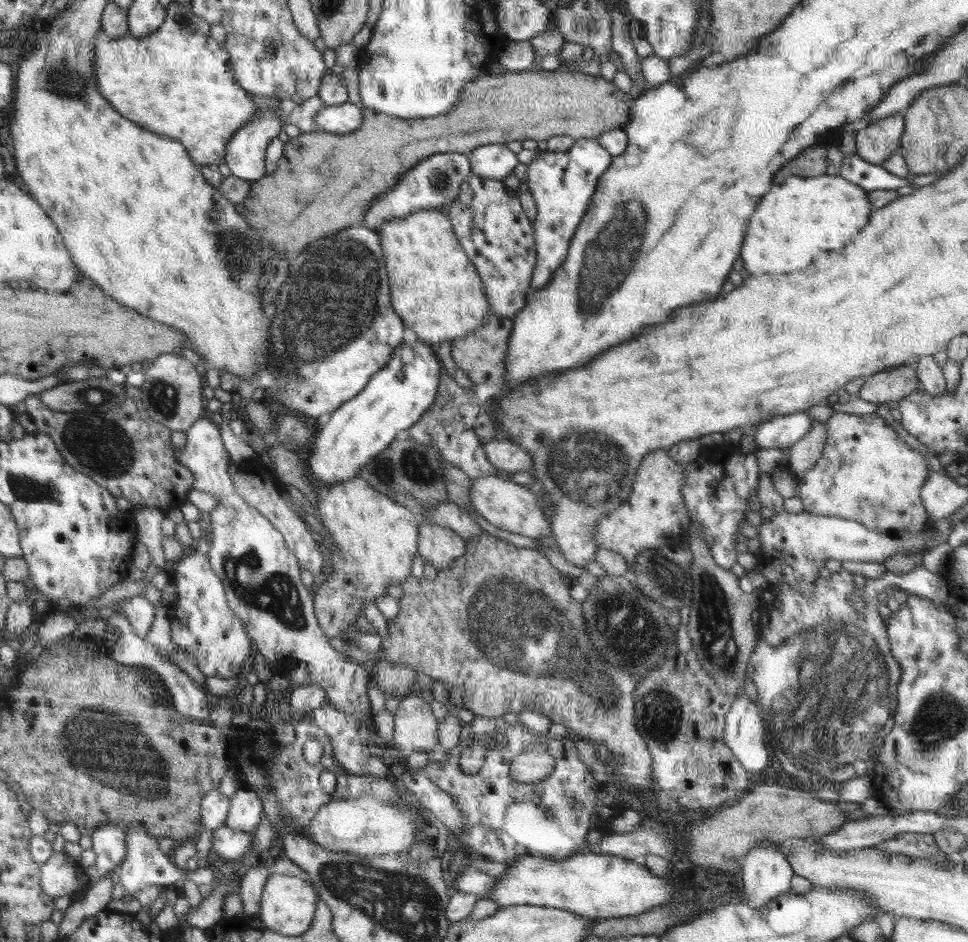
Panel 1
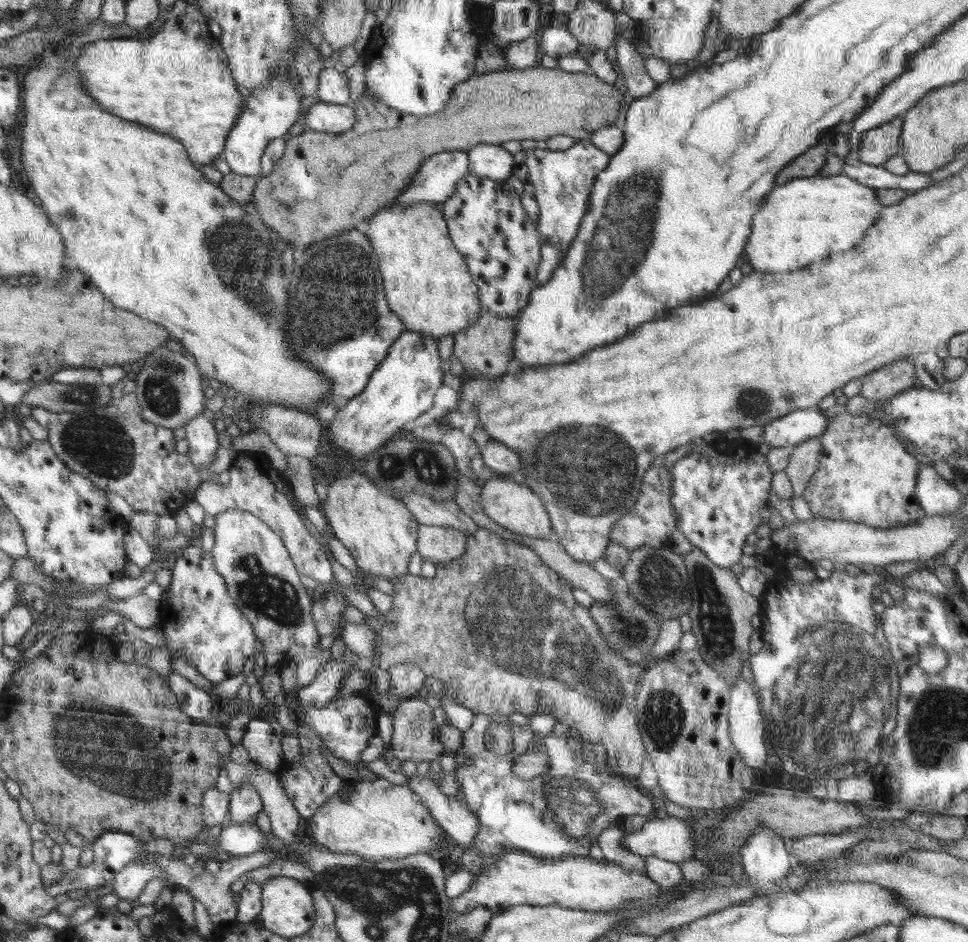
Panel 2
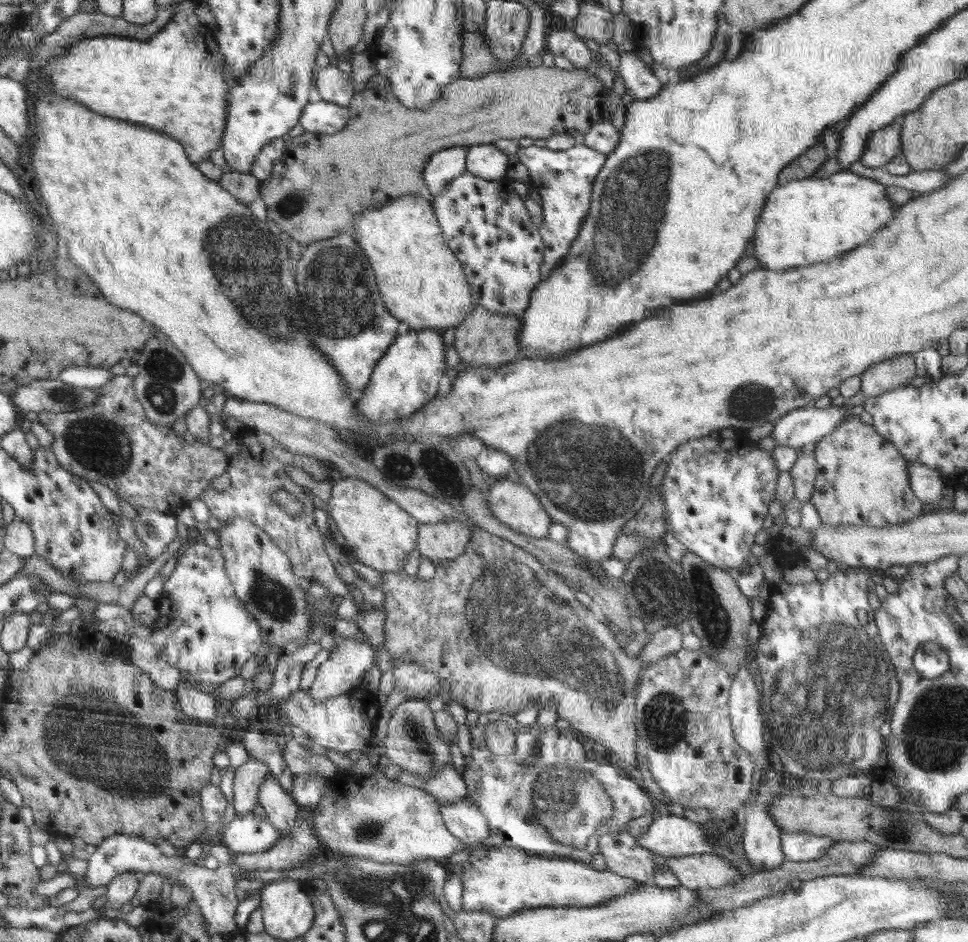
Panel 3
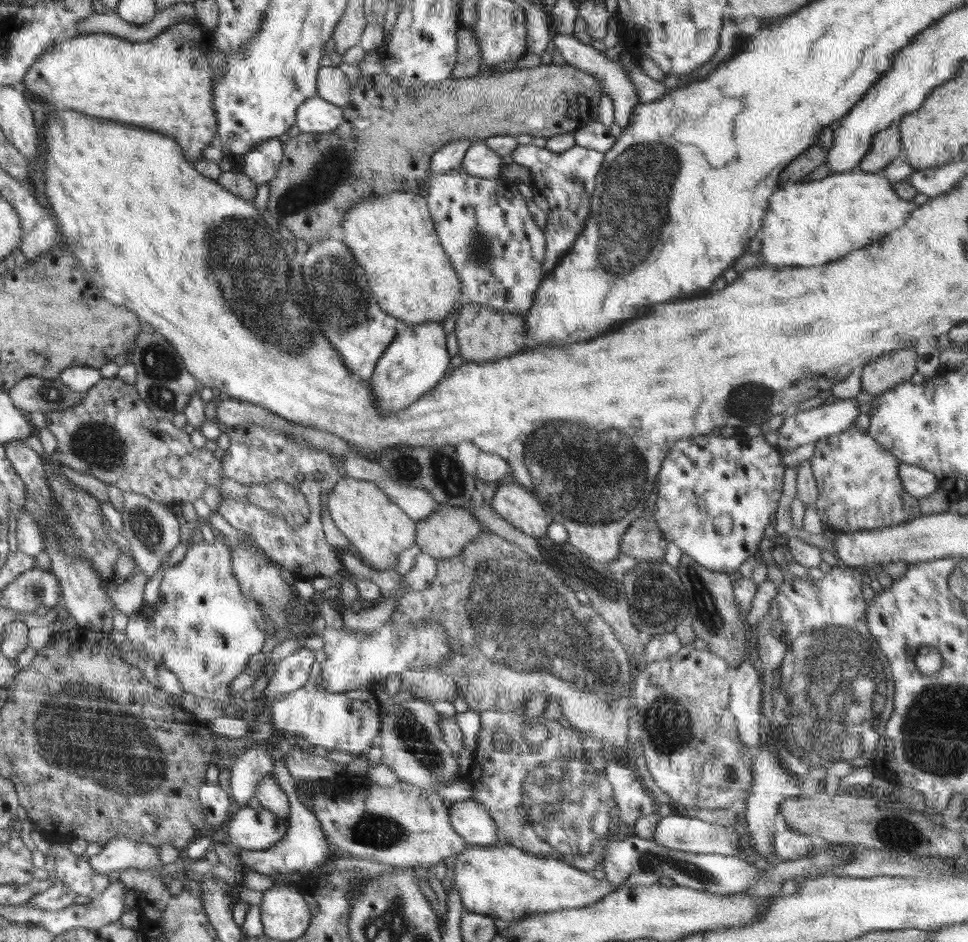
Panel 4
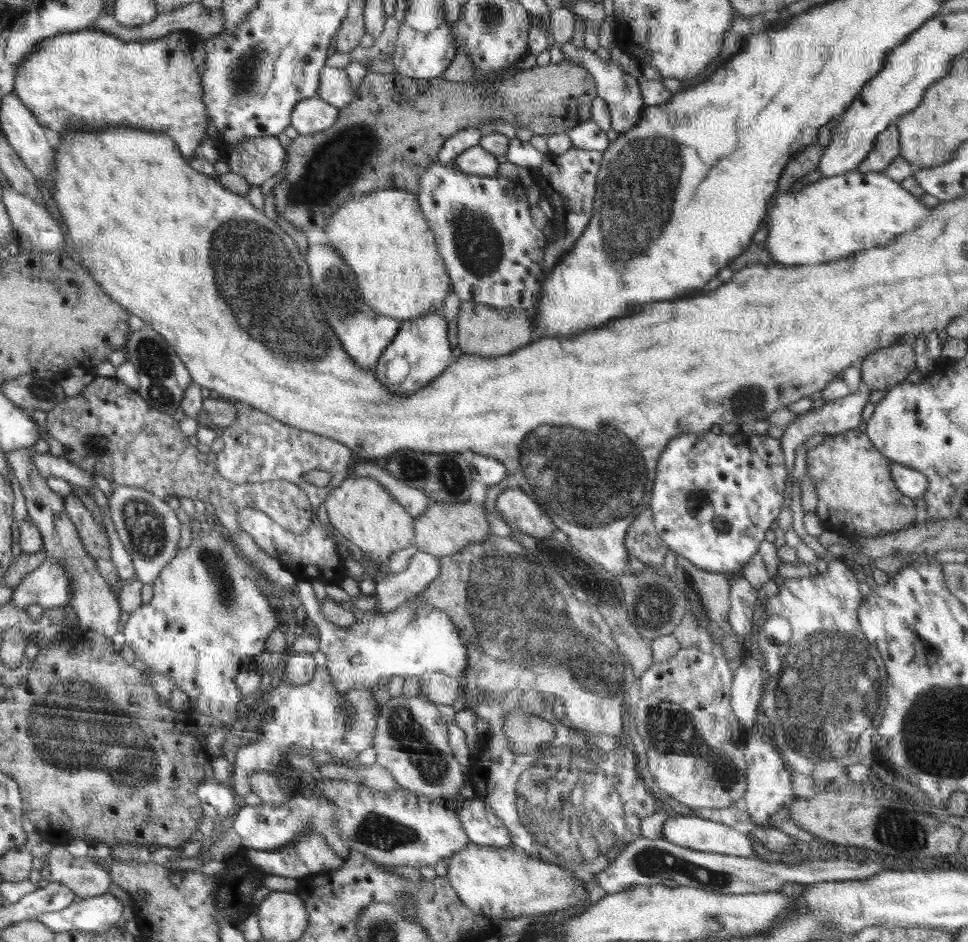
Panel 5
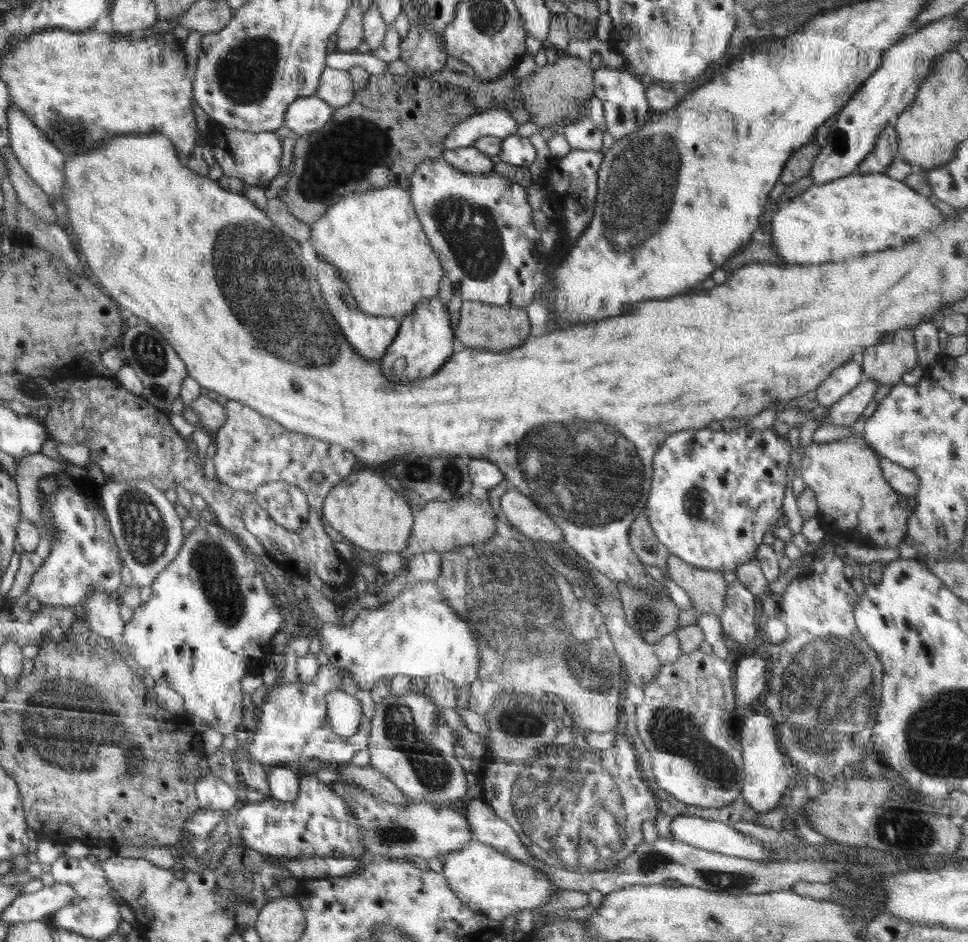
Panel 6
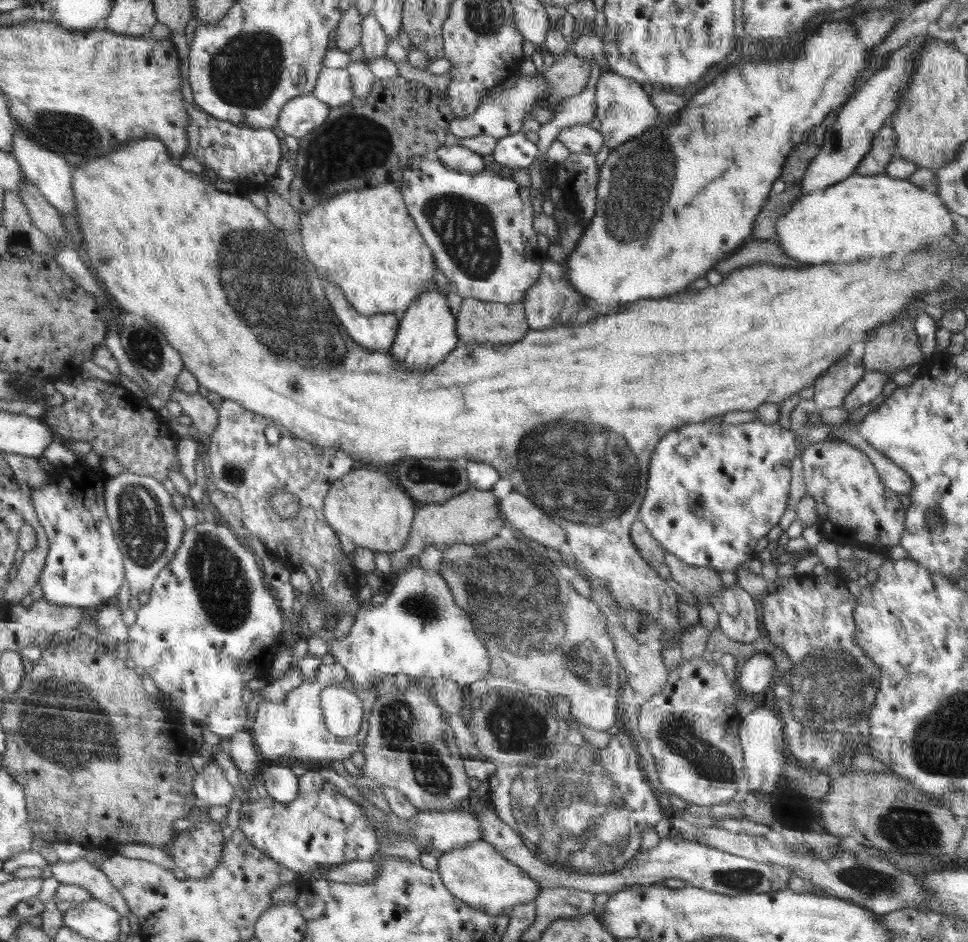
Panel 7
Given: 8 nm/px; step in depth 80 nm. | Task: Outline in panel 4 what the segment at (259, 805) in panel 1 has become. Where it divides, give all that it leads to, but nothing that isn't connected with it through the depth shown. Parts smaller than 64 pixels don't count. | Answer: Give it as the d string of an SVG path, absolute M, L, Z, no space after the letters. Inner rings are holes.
M251 744L238 756L236 763L230 770L230 782L232 787L232 799L236 801L237 809L248 807L248 801L255 796L257 785L264 777L275 770L275 762L268 748L255 748Z

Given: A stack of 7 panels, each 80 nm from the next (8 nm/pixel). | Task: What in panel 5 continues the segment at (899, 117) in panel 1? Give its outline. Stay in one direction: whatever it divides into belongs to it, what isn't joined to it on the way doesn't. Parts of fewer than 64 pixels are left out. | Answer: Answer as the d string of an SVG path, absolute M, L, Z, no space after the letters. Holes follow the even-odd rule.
M890 123L876 137L874 148L857 166L860 172L882 172L900 154L899 130L896 123Z

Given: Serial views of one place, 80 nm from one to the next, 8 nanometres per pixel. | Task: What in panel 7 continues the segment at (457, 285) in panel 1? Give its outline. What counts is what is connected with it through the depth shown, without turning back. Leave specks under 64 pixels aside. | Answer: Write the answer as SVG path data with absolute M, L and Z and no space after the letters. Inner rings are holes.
M384 183L372 188L348 190L323 203L300 212L300 236L296 237L306 250L322 278L336 282L344 296L365 316L396 312L404 314L421 293L435 285L433 279L437 265L424 237L420 234L414 217L407 207L406 198L397 183Z

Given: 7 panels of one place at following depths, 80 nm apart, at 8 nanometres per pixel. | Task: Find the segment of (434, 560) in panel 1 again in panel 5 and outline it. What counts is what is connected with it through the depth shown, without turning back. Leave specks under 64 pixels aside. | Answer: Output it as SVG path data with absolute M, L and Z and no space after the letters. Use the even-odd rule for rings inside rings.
M470 500L458 504L430 502L427 509L416 517L416 537L413 544L418 551L437 557L452 556L466 545L482 542L491 535L485 511L485 503L482 506Z

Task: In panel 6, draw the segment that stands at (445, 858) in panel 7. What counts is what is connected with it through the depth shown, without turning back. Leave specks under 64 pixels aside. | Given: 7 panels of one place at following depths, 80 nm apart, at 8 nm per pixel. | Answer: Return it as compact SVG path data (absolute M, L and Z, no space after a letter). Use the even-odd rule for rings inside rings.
M472 840L460 850L445 855L442 876L455 895L473 912L492 920L503 920L521 910L546 906L551 896L559 891L544 872L520 861L498 852L493 846Z

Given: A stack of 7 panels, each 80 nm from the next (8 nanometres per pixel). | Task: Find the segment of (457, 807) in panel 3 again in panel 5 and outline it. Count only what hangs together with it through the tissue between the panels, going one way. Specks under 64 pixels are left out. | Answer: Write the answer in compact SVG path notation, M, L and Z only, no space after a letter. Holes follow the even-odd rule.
M479 798L464 801L460 810L455 811L470 843L491 847L514 847L504 823L490 812L484 801Z

